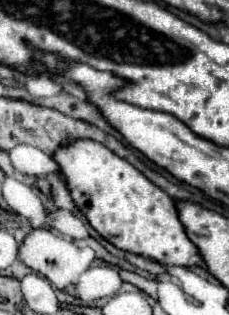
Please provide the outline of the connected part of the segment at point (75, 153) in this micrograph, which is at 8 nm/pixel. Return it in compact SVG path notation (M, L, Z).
M78 140L58 150L54 160L62 166L62 176L76 206L88 218L90 226L110 244L160 264L184 268L206 266L200 250L188 238L180 222L174 198L152 184L142 172L134 170L134 166L130 166L124 158L118 158L112 150L98 142Z

